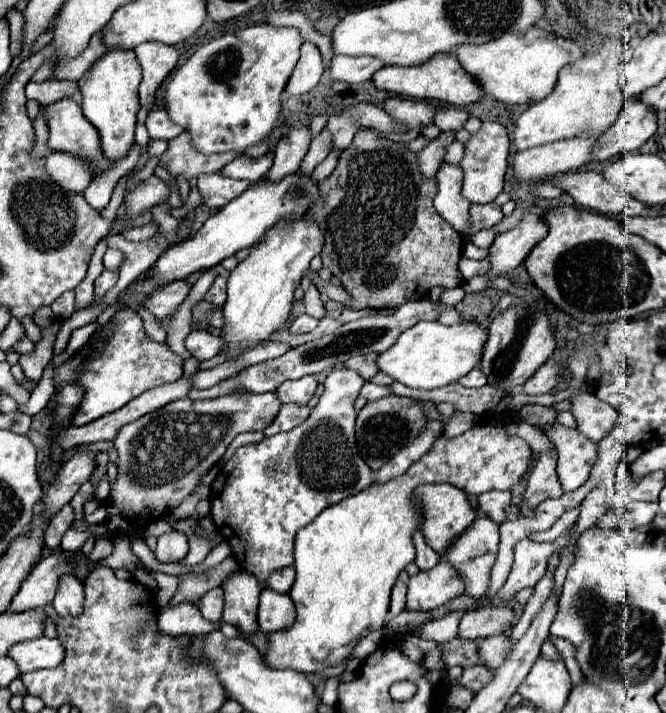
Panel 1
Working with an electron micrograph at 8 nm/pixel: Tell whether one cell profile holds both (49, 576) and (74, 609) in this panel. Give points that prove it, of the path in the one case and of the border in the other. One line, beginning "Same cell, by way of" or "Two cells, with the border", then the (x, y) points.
Two cells, with the border (52, 605), (54, 595), (57, 593), (59, 578), (62, 575), (72, 573)

